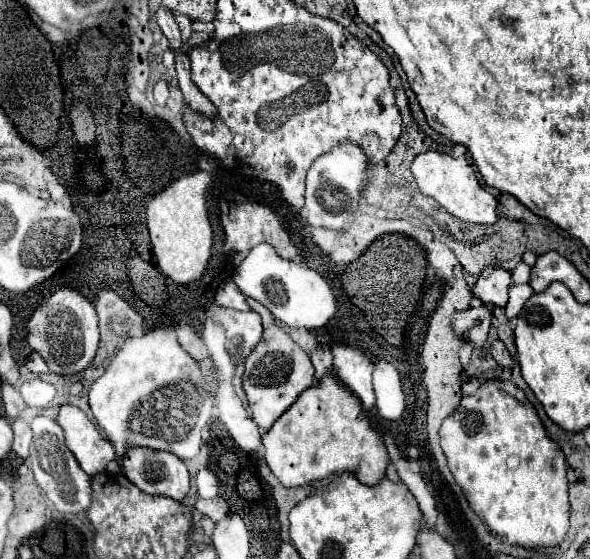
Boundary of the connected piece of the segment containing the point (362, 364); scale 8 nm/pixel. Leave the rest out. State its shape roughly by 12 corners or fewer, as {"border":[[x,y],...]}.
{"border":[[330,347],[332,373],[364,411],[374,409],[372,361],[358,347]]}

